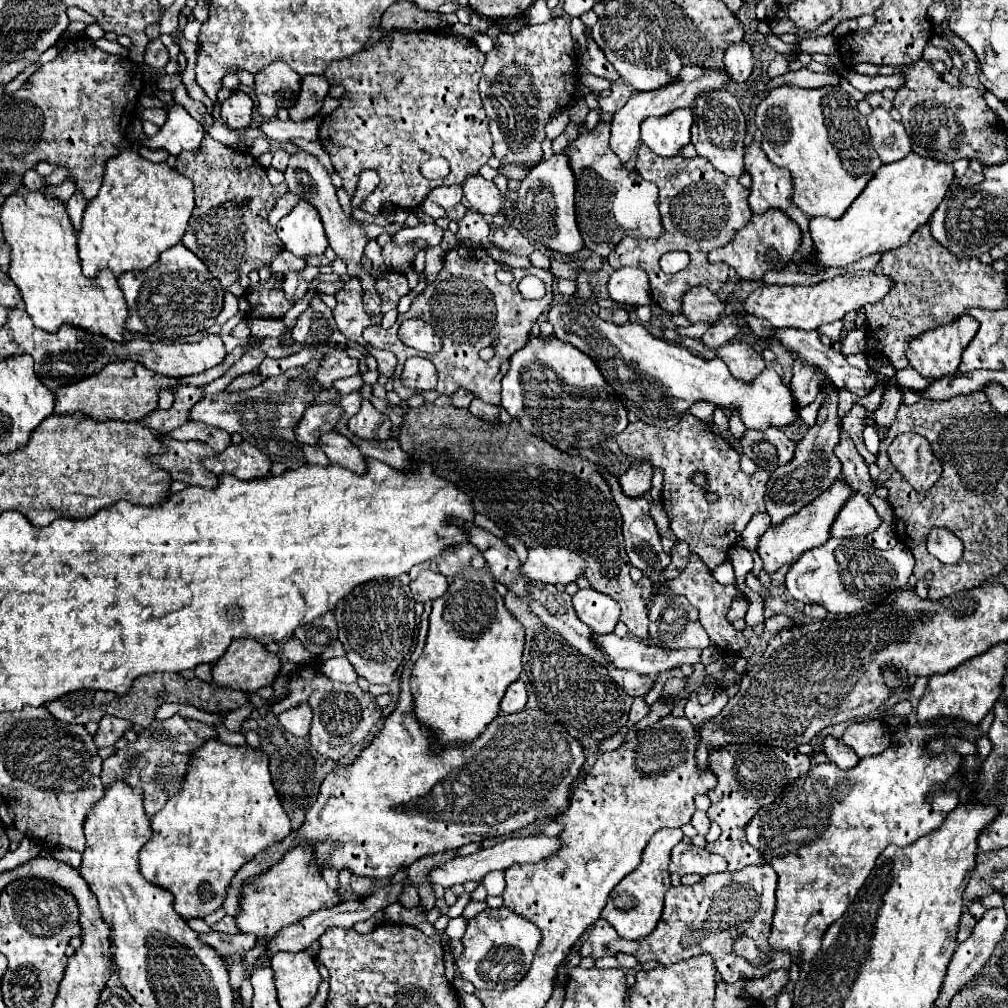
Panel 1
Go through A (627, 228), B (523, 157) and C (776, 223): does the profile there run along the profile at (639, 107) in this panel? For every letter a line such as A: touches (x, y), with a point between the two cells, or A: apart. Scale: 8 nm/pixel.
A: touches (611, 148)
B: apart
C: apart

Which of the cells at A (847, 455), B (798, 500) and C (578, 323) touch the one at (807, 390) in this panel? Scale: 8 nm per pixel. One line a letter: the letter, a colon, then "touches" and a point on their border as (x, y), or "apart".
A: apart
B: touches (820, 385)
C: touches (792, 395)

